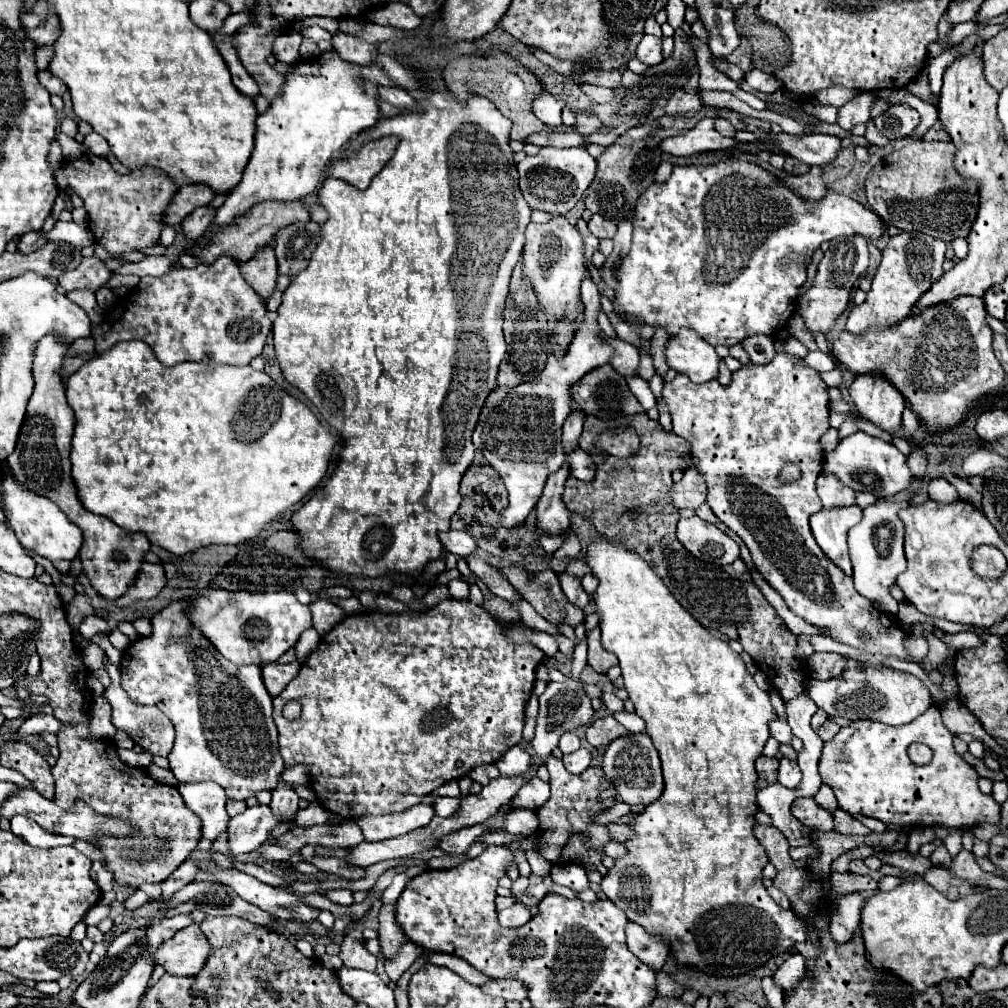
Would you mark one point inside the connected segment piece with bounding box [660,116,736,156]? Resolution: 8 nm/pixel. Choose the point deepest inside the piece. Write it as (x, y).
(703, 137)

